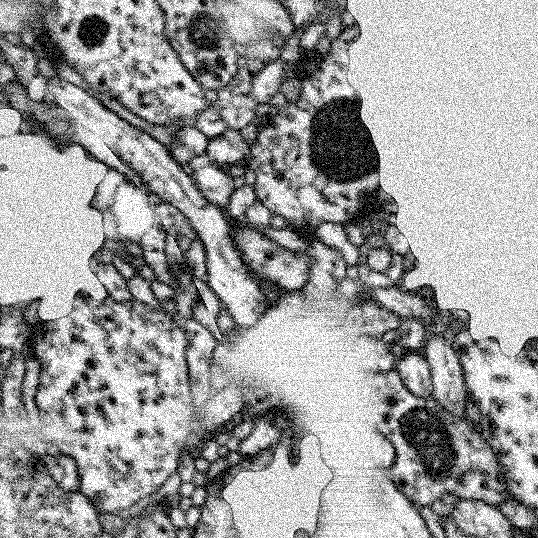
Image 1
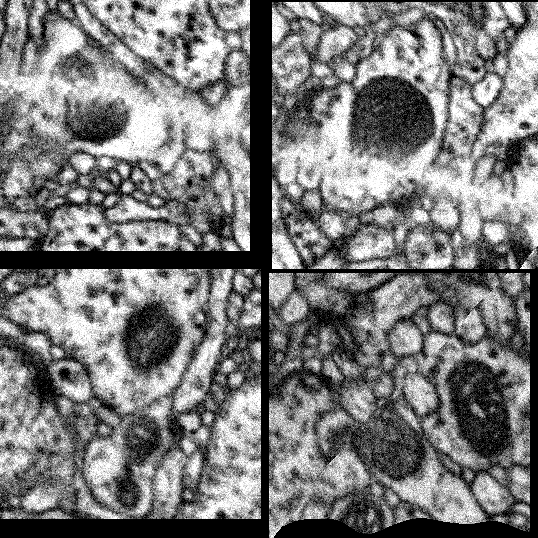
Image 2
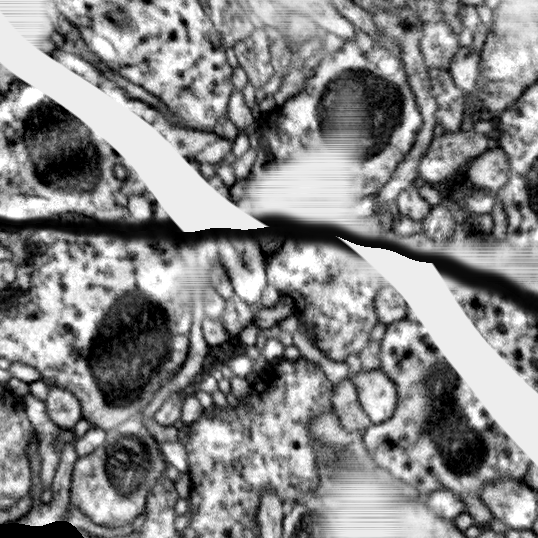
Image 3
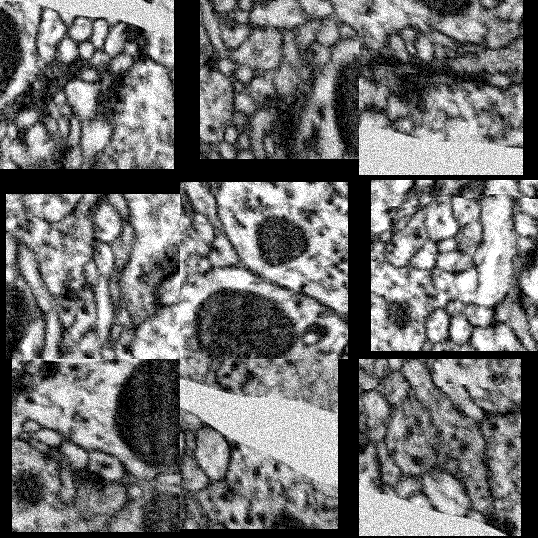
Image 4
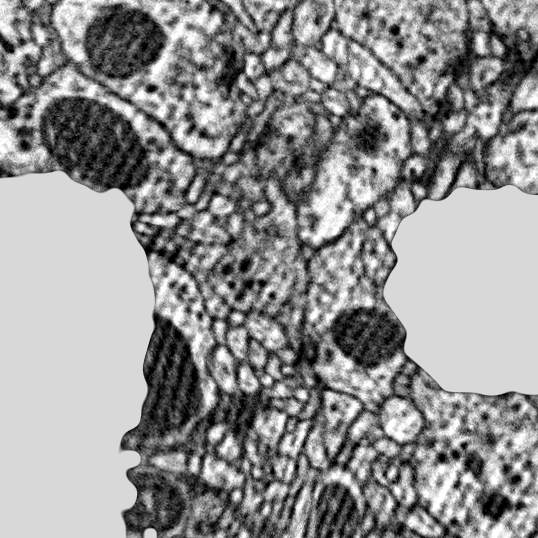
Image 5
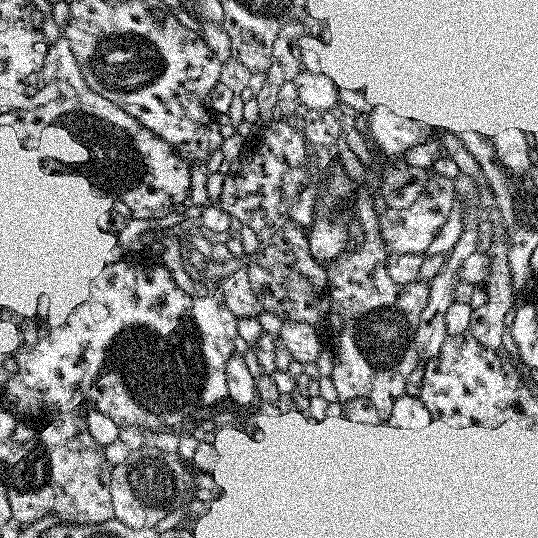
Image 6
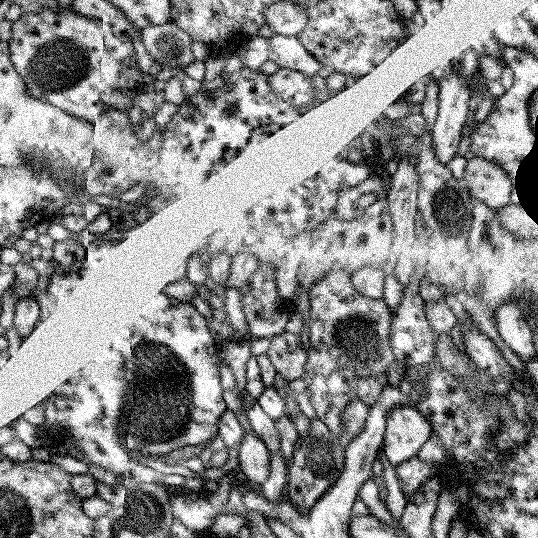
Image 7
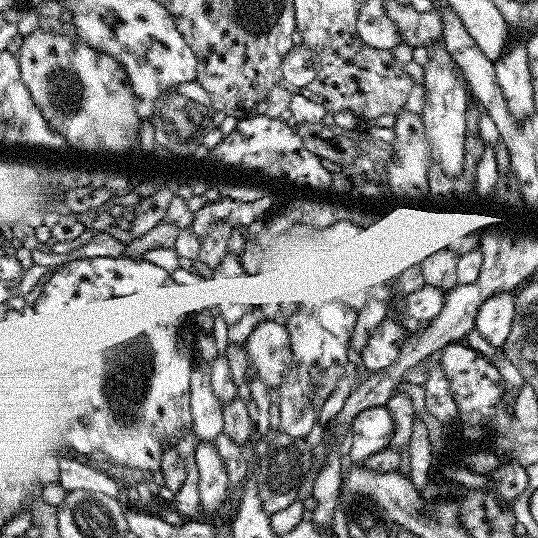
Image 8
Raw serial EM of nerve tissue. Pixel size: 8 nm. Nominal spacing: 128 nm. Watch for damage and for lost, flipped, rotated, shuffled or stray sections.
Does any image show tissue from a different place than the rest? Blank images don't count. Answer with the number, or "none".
none

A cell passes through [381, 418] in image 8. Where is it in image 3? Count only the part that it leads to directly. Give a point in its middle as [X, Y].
[376, 392]

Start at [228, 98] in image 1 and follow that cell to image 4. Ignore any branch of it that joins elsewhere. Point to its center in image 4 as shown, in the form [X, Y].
[262, 48]

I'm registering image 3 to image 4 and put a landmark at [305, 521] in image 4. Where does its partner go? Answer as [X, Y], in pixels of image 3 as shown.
[492, 439]

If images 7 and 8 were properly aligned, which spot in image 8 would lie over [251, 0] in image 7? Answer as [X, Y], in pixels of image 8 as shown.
[263, 60]

